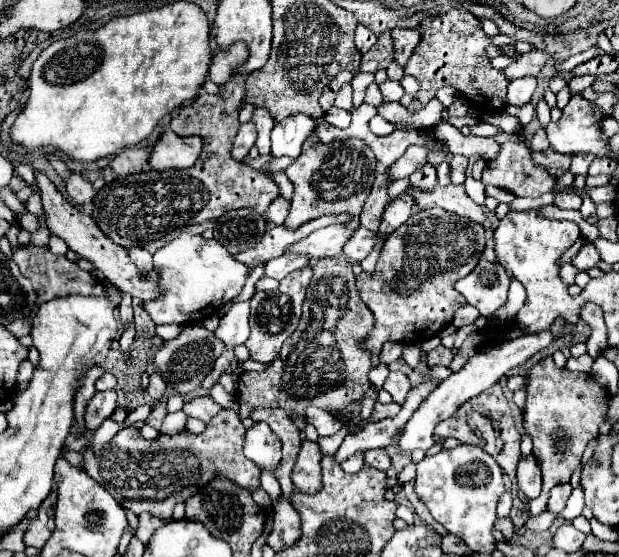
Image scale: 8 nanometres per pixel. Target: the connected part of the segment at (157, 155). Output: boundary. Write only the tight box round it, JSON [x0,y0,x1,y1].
[150,131,202,171]

